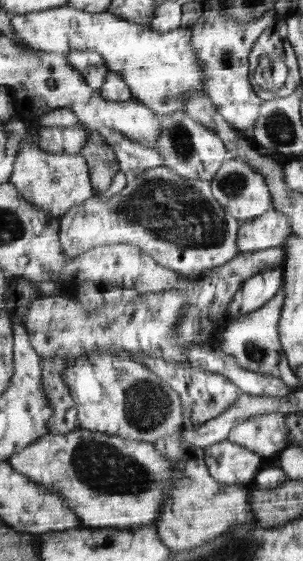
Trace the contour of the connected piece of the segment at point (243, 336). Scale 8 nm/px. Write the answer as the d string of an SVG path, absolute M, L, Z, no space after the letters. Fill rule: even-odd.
M283 287L271 301L254 313L242 315L240 318L230 318L221 330L222 334L216 335L220 336L221 349L235 356L245 369L260 374L280 376L278 364L281 361L280 351L283 351L283 348L280 342L279 324L285 309L285 300L287 300L287 292Z

